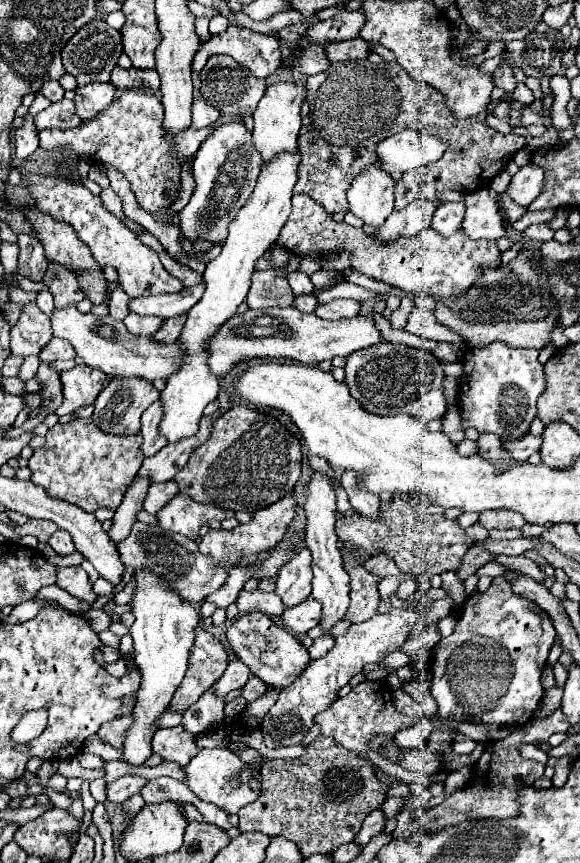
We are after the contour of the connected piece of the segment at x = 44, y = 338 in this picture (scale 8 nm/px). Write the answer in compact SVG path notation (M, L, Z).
M36 302L26 304L20 322L12 328L12 352L22 356L38 354L50 340L50 318L36 306Z

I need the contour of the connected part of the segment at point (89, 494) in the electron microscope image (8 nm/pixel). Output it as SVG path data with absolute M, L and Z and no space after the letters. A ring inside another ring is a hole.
M80 418L70 424L56 424L46 434L46 444L34 450L28 460L32 482L42 486L48 494L64 498L88 512L102 506L118 508L124 492L136 478L144 456L140 456L140 434L114 436L104 434L92 418Z

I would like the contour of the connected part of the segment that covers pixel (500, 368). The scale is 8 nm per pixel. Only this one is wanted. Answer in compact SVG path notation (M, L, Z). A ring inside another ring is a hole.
M492 342L486 346L472 346L462 358L464 374L460 378L460 418L462 428L476 428L480 434L490 432L500 438L518 440L530 430L530 422L536 416L536 400L546 388L544 366L538 362L538 350L512 348L506 342Z

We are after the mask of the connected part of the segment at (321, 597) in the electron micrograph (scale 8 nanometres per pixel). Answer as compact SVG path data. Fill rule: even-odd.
M314 472L310 486L308 486L308 498L306 498L306 546L312 550L312 596L322 604L322 618L320 628L324 636L330 636L330 628L340 622L348 610L350 604L350 578L348 572L342 566L342 556L338 548L338 538L334 530L334 512L336 512L336 496L332 490L332 484L326 476L320 472Z

